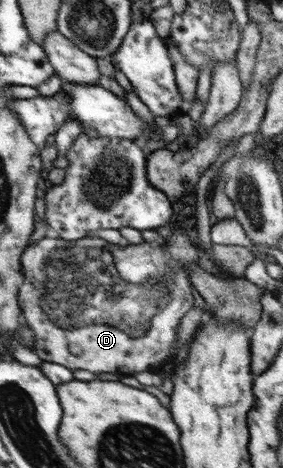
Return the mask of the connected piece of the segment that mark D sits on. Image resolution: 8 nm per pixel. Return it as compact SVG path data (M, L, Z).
M179 223L175 225L176 230L173 230L168 242L160 240L151 244L144 242L138 246L128 244L120 247L100 238L66 241L45 237L22 254L26 279L21 287L19 302L26 324L36 335L32 350L36 351L44 363L52 360L72 370L80 368L90 372L159 372L162 362L176 352L176 349L170 350L170 346L174 346L178 340L178 330L172 328L180 326L180 318L195 302L186 269L196 266L198 250L189 241L191 237L186 234L188 231L182 229Z

